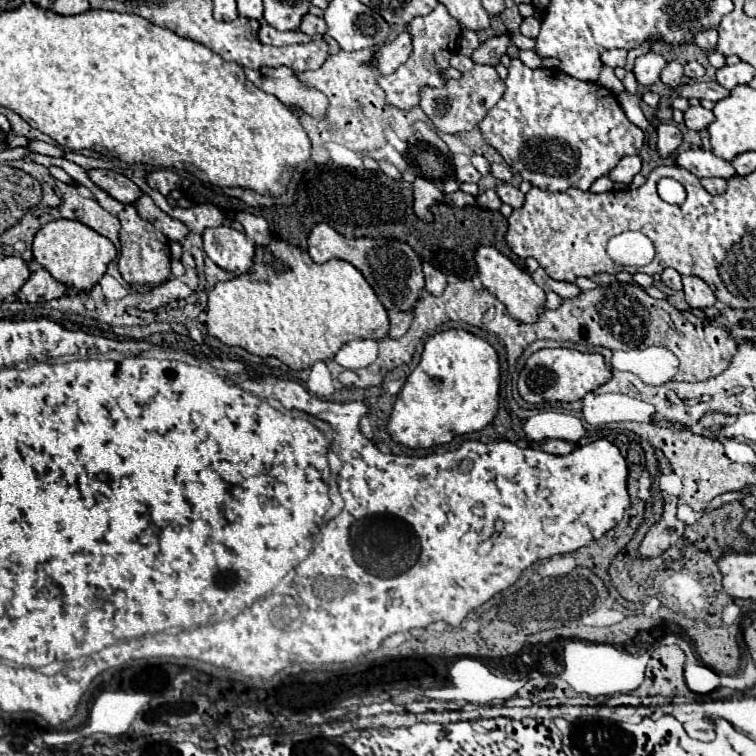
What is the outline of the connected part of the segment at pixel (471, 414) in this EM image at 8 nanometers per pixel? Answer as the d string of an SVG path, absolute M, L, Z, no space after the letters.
M446 330L428 338L416 370L408 376L388 418L388 434L408 448L432 448L458 434L482 430L498 412L500 364L496 350L466 330Z

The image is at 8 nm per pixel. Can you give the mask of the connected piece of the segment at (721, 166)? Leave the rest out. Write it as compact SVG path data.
M694 148L694 150L686 150L686 152L680 152L676 156L676 162L678 166L690 170L694 176L698 178L704 178L704 176L716 176L716 178L724 178L724 180L730 180L736 176L736 170L730 162L714 156L712 152L706 152L706 150L700 150L700 148Z

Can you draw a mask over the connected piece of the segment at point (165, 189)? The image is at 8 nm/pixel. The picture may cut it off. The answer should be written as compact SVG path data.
M160 168L160 170L154 170L146 176L146 182L150 188L156 188L162 196L168 196L168 192L172 192L174 188L180 186L180 178L174 170L166 170L166 168Z

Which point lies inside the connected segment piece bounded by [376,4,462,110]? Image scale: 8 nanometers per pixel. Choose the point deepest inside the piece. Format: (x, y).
(433, 36)

